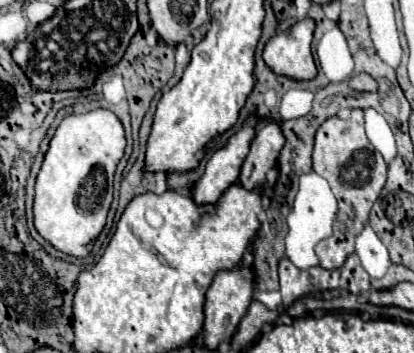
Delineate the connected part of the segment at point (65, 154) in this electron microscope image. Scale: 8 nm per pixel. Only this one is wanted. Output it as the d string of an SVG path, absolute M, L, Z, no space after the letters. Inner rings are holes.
M92 109L82 115L68 113L58 125L54 137L50 139L50 149L44 157L42 169L36 177L36 197L34 197L34 225L38 233L58 251L74 257L86 257L92 251L92 245L106 223L106 215L112 203L112 179L116 165L124 155L124 149L126 135L122 121L108 109Z

